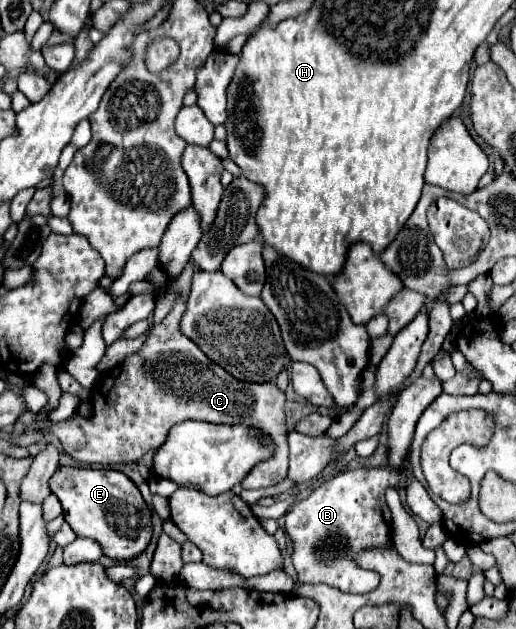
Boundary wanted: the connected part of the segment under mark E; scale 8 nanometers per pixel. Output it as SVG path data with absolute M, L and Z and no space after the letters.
M60 467L52 477L50 489L60 499L66 523L74 533L96 539L110 559L128 561L148 547L152 539L152 513L138 487L124 473L112 469Z

